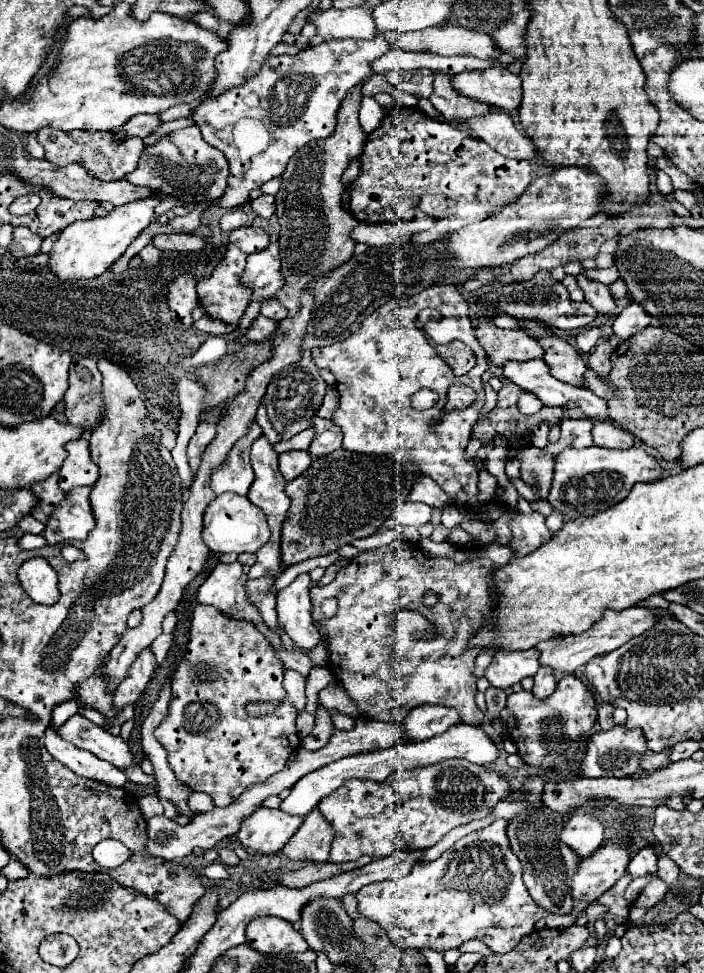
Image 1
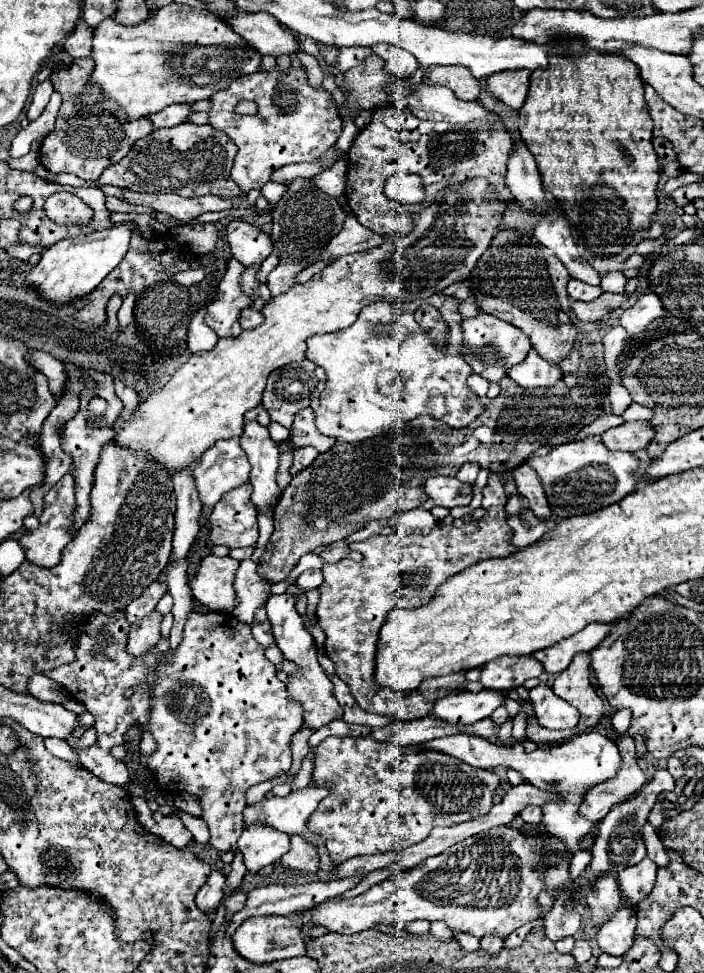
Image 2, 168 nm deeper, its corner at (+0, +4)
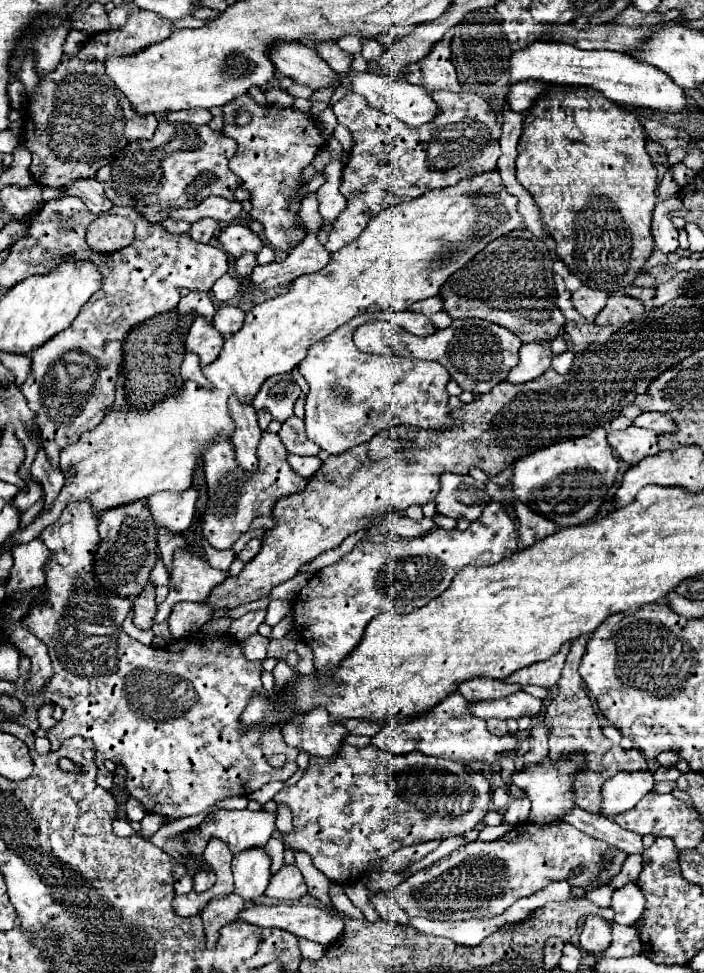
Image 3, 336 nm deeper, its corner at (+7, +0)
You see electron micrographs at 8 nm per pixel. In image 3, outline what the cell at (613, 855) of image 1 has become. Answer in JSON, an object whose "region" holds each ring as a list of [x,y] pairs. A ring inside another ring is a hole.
{"region":[[[588,915],[586,923],[584,923],[584,931],[580,933],[580,947],[584,951],[588,951],[590,955],[604,953],[612,943],[610,925],[612,925],[610,921],[606,921],[598,915]]]}

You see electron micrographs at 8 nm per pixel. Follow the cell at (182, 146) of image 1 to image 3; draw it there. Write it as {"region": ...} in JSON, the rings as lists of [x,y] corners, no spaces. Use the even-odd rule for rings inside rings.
{"region":[[[168,113],[160,115],[158,129],[152,139],[130,143],[112,163],[104,165],[96,173],[96,179],[104,185],[106,197],[114,205],[134,207],[150,223],[164,221],[170,209],[196,207],[210,195],[234,199],[234,191],[240,185],[240,177],[228,169],[228,161],[238,151],[238,143],[234,139],[212,131],[208,125],[168,123],[166,115]]]}

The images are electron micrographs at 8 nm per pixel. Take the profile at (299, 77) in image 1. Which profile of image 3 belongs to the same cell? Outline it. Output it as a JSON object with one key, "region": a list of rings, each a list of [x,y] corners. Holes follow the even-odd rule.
{"region":[[[250,95],[238,97],[224,105],[224,121],[226,127],[222,133],[232,137],[240,149],[236,157],[230,161],[230,169],[242,179],[242,187],[252,195],[252,217],[264,223],[264,237],[266,241],[280,251],[294,249],[304,237],[306,231],[302,229],[298,215],[290,211],[290,197],[302,187],[302,169],[312,163],[318,149],[324,147],[324,137],[320,135],[312,117],[282,107],[260,107],[252,101]],[[238,107],[246,109],[252,115],[248,125],[236,125]]]}

